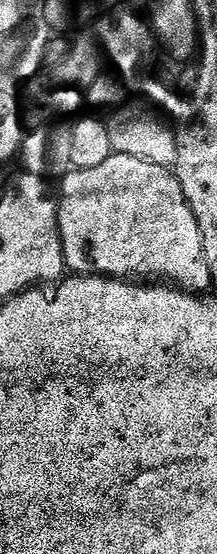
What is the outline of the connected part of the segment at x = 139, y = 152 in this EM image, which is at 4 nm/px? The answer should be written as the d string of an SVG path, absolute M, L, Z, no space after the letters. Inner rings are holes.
M151 80L147 89L139 97L128 99L109 120L109 142L113 142L113 152L117 154L133 154L133 158L145 158L145 162L153 162L162 168L171 168L177 158L177 142L175 141L176 125L173 113L177 108L177 96L167 84L159 80Z

